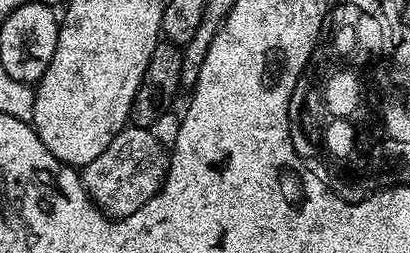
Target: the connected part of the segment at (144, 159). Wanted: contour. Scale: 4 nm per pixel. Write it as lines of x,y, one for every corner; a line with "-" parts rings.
128,126
93,158
93,162
82,165
81,175
83,177
83,189
91,195
91,200
103,215
112,218
128,216
133,210
141,210
149,198
159,193
159,187
167,177
167,166
169,163
165,144
155,137
154,131

